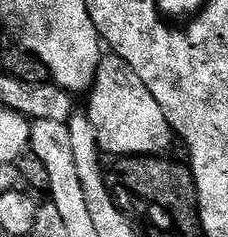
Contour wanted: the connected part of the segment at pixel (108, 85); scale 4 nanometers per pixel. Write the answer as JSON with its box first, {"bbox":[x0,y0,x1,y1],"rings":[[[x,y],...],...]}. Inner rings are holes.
{"bbox":[89,56,173,156],"rings":[[[118,56],[104,57],[95,74],[95,85],[90,91],[89,117],[99,145],[104,151],[118,156],[159,156],[171,146],[173,131],[161,112],[161,104],[149,88],[131,71],[127,61]]]}

